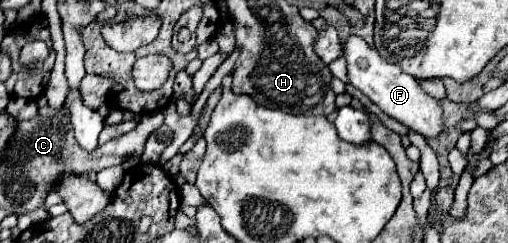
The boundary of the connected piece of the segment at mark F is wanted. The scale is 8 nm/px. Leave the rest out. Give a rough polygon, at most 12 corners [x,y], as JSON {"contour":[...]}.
{"contour":[[360,36],[344,58],[354,88],[426,140],[442,106]]}

